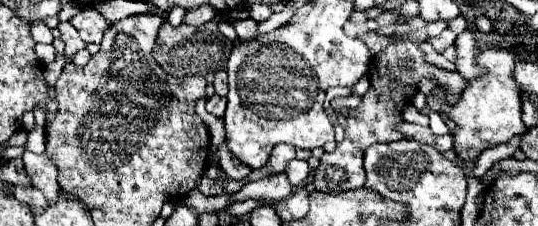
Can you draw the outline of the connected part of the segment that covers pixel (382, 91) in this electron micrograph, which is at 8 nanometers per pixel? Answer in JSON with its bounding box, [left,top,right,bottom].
[312,16,468,194]

